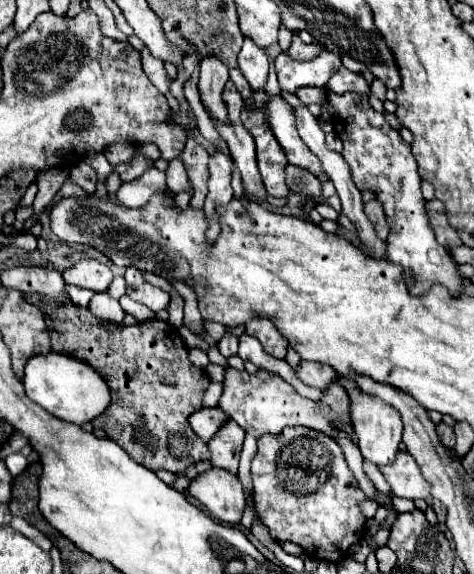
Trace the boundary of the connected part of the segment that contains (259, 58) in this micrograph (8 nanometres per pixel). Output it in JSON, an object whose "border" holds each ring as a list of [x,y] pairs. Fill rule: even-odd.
{"border":[[[244,39],[242,51],[238,53],[238,69],[246,77],[252,91],[260,91],[268,79],[268,59],[264,49],[256,47],[250,39]]]}

